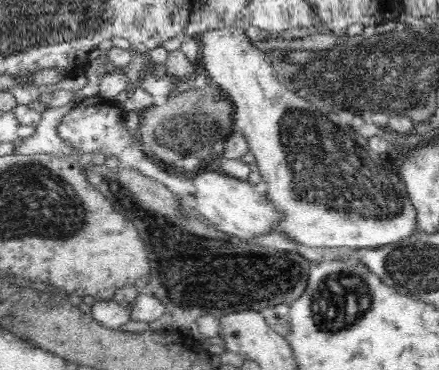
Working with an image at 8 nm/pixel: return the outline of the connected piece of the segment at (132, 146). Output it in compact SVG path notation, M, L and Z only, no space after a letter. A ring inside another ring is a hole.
M97 95L85 98L69 110L60 115L59 122L55 124L55 137L59 141L67 142L73 150L83 155L95 156L101 154L106 158L117 158L122 166L128 166L135 158L145 154L139 132L135 135L129 133L129 126L125 119L126 112L123 103L117 99L107 99L105 96Z

